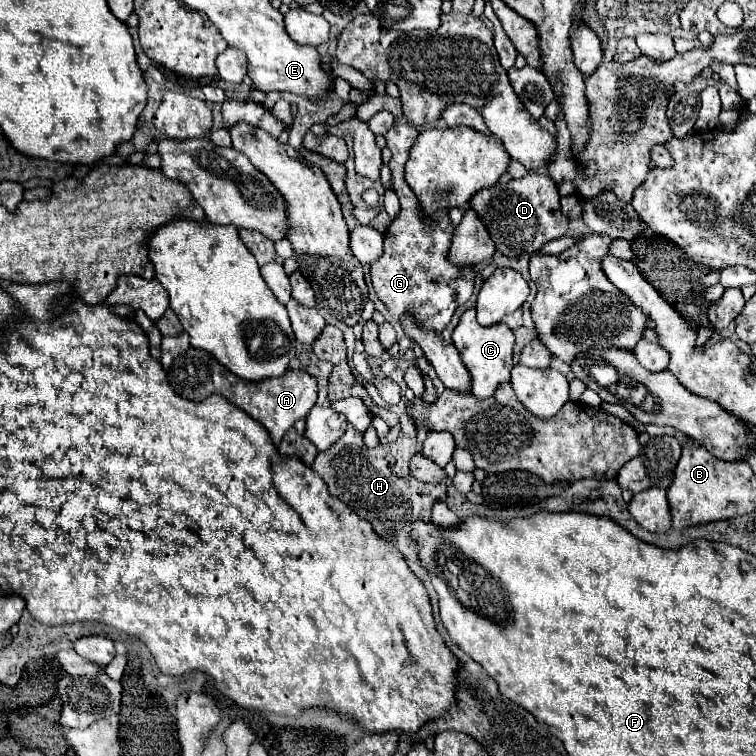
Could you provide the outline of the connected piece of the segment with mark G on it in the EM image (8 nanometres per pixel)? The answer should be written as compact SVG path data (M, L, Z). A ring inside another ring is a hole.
M397 120L385 134L387 148L391 150L389 168L393 174L393 190L399 196L401 212L385 232L385 250L379 262L371 266L371 282L379 300L387 306L389 314L395 320L411 316L417 318L417 322L425 330L441 332L451 322L455 310L463 306L473 294L473 268L471 266L459 268L447 260L451 244L447 210L439 210L439 214L435 216L423 214L413 190L405 182L403 168L417 136L419 128L405 120Z

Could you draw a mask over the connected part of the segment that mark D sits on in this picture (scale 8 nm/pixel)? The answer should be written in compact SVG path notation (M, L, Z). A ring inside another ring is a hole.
M529 172L527 176L511 180L509 184L495 184L493 188L475 192L469 208L479 214L479 220L485 224L485 230L495 242L495 248L509 258L537 254L543 244L565 236L569 228L569 218L561 212L555 182L549 176L537 172Z

